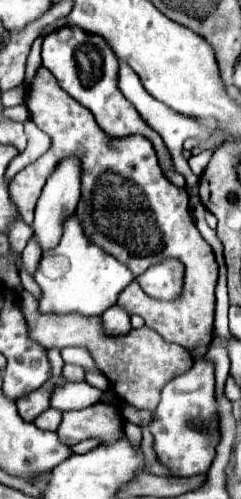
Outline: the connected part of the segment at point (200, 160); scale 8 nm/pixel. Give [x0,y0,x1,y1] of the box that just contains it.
[188,149,212,176]

